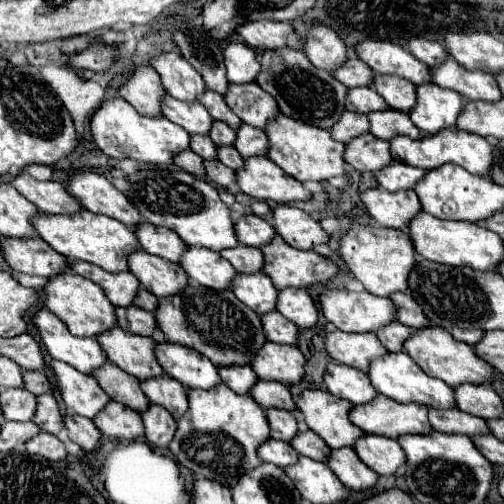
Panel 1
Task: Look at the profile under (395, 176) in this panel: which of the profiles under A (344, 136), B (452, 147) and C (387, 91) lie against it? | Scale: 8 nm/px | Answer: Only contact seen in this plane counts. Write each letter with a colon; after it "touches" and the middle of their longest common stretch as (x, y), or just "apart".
A: apart
B: touches (411, 165)
C: apart

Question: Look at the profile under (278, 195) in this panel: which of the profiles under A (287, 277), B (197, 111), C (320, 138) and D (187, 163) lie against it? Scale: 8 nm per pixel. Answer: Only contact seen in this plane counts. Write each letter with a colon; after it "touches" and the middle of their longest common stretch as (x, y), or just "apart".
A: apart
B: apart
C: touches (284, 170)
D: apart

